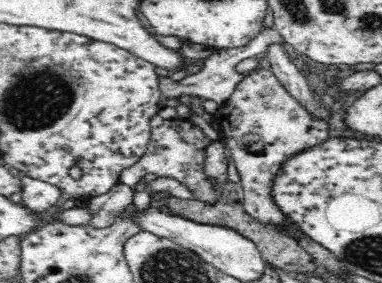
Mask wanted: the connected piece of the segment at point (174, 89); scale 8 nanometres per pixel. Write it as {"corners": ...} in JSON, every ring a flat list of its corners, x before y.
{"corners":[[273,28,269,30,263,30,258,33,250,42,247,42,246,46,239,46,238,48,219,50,218,53,210,55,208,58,202,61,201,69,198,73,186,76,186,78,180,80,172,80,170,77,159,77,160,90,162,96,161,107,164,107,164,101,166,99,177,98,177,99,189,99,191,96,197,96,200,98,206,98,206,100,214,100,218,104,222,103,232,94,235,86,242,82,242,78,248,78,252,72,256,72,256,69,248,70,248,72,241,72,238,74,236,71,236,66,242,59,252,58,257,54,265,51,265,48,272,41,280,41,282,43,282,38,279,32]]}

